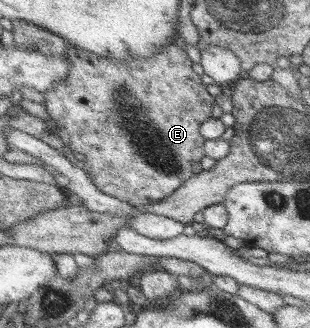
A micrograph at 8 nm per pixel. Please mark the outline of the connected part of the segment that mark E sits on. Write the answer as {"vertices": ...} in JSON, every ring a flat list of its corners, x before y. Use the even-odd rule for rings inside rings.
{"vertices":[[173,43,155,51,155,55,149,59,129,59,129,61,111,61,93,57,90,53,83,50,73,49,66,54,67,61,70,62,64,82,58,82,51,90,43,94,40,102,55,123,56,135,73,152,83,154,85,159,81,163,82,169,86,172,89,180,103,193,121,202,129,204,131,207,141,208,146,204,157,202,166,198,178,186,181,186,188,178,202,171,200,160,204,157,203,143,204,138,199,134,199,126,211,117,211,110,214,106,214,98,205,91,205,85,199,81,199,75,191,69,191,63,186,53]]}

